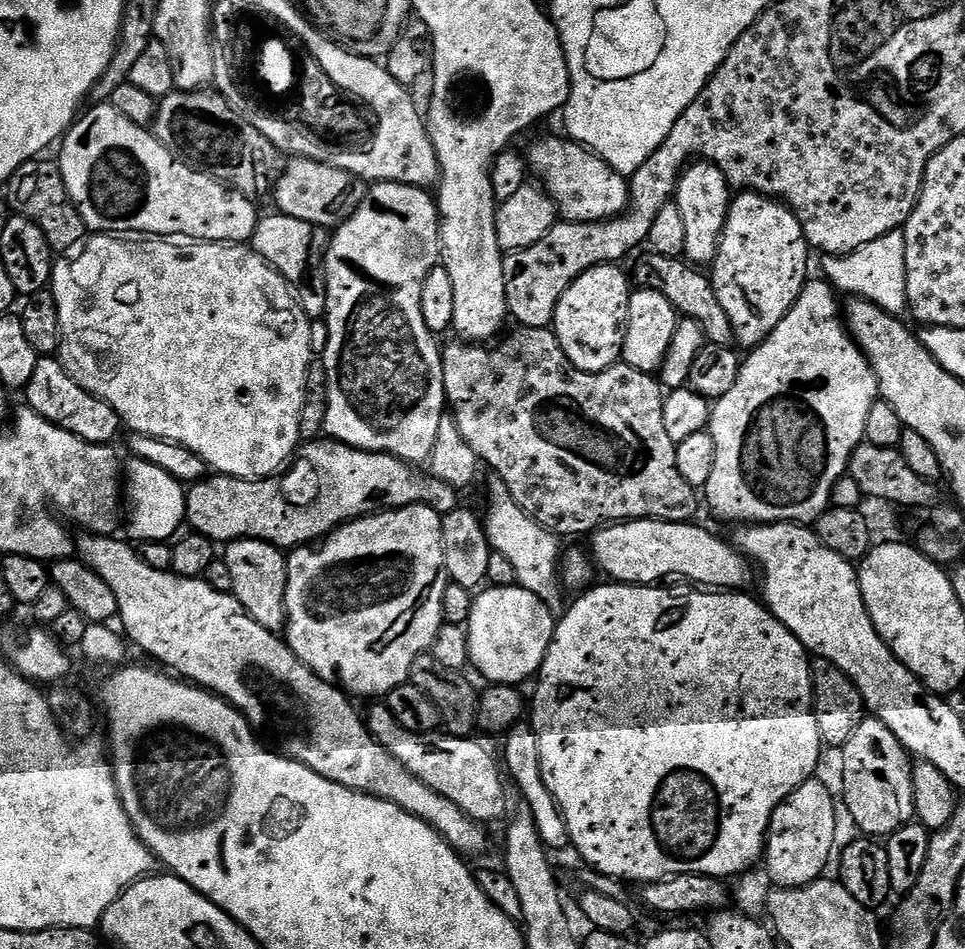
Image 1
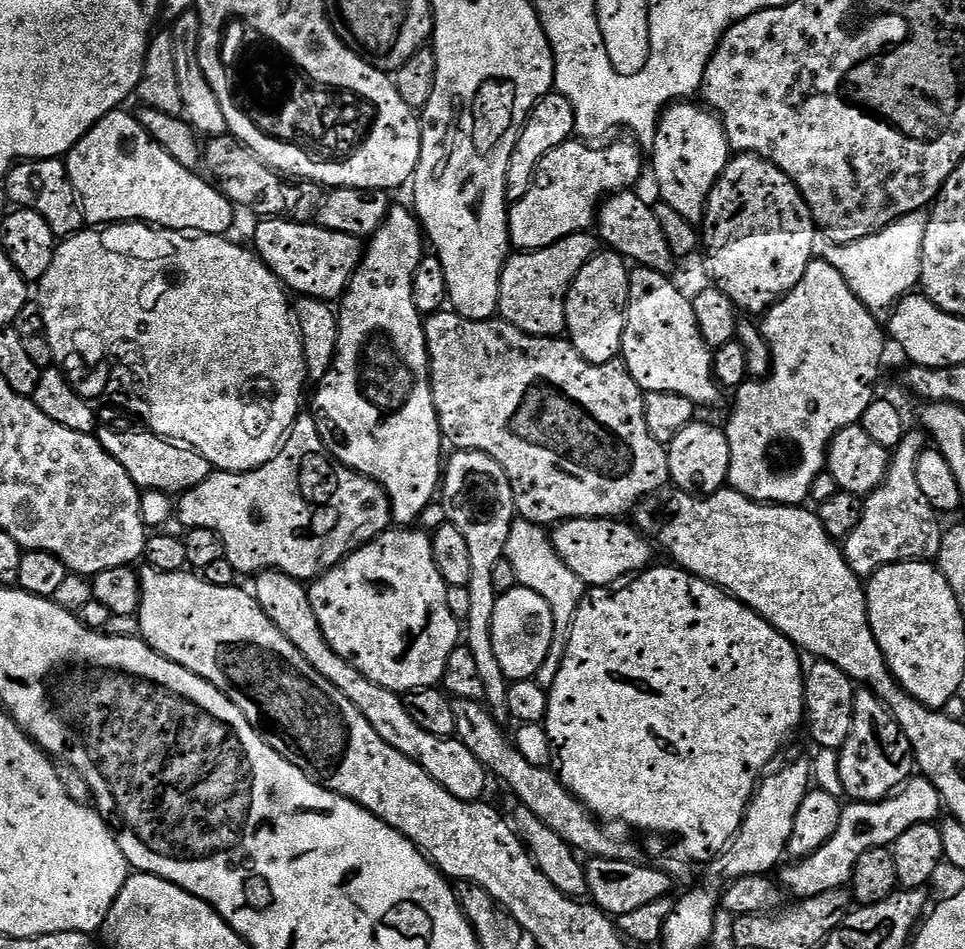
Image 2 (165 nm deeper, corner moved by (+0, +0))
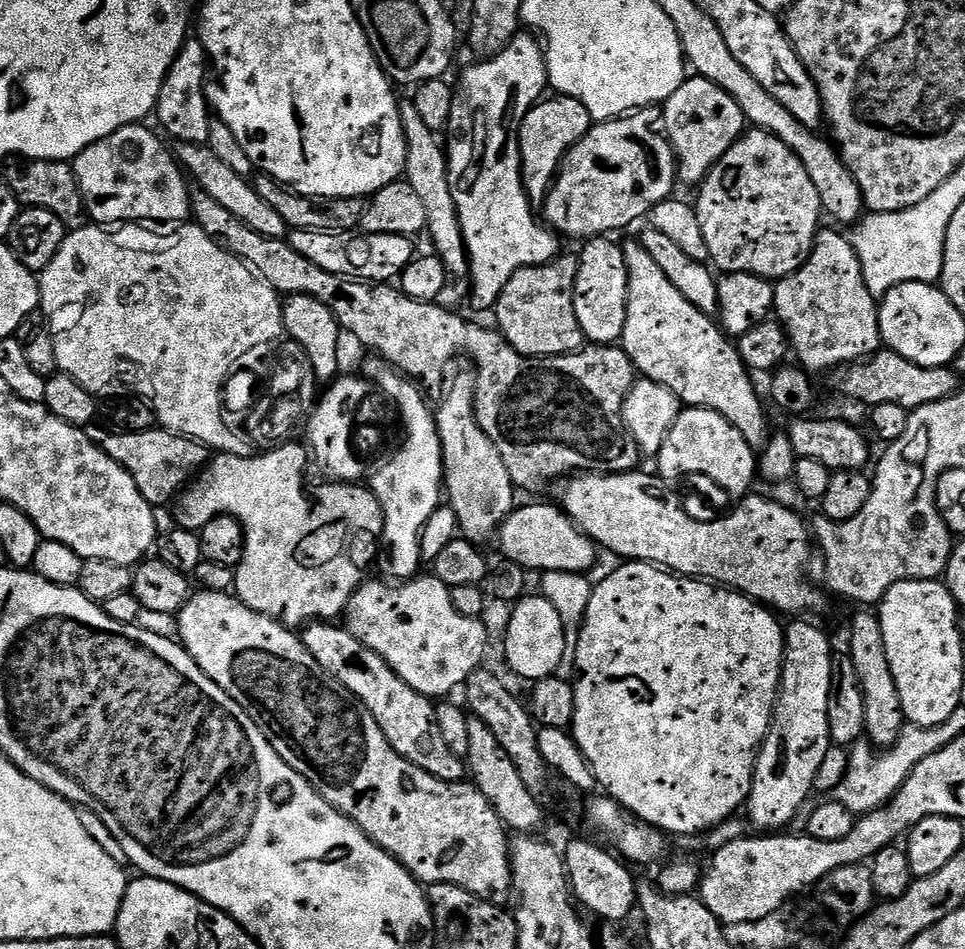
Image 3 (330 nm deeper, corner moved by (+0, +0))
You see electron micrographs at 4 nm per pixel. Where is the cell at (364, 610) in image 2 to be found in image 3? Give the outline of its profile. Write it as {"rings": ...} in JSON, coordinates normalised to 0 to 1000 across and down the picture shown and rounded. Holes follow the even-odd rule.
{"rings":[[[451,605],[439,606],[409,617],[397,610],[374,615],[360,639],[359,661],[371,677],[397,693],[421,723],[445,736],[460,736],[503,699],[506,666],[501,652],[479,651],[470,643],[467,623]]]}

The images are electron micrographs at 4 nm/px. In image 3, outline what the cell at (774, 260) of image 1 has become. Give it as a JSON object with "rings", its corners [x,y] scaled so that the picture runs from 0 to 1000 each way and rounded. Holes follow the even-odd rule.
{"rings":[[[787,137],[768,143],[761,154],[756,154],[756,158],[752,158],[730,193],[724,195],[723,202],[725,208],[719,211],[719,218],[727,238],[727,251],[732,251],[737,277],[743,283],[746,281],[747,288],[772,287],[791,295],[807,297],[822,291],[837,275],[846,258],[846,247],[852,240],[848,200],[844,200],[844,192],[839,192],[835,175],[831,175],[819,154],[805,143]]]}

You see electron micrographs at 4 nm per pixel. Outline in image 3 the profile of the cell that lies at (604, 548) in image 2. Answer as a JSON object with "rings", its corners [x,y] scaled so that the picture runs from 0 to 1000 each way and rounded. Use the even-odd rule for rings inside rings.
{"rings":[[[547,531],[536,534],[518,555],[516,574],[522,583],[521,589],[539,594],[544,601],[555,605],[566,603],[612,604],[618,594],[620,575],[606,561],[598,556],[579,534],[572,531]]]}

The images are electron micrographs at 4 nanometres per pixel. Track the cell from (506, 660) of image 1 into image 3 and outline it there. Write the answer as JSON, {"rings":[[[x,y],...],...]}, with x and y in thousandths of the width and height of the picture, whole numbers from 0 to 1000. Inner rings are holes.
{"rings":[[[563,626],[544,627],[543,631],[536,632],[530,642],[531,650],[526,653],[526,663],[522,666],[522,691],[526,700],[546,719],[565,717],[568,712],[574,712],[583,693],[584,666],[582,651],[578,651],[578,643],[568,633]]]}

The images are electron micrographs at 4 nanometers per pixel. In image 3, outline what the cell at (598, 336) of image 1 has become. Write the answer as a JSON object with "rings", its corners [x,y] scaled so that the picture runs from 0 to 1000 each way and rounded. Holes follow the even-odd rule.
{"rings":[[[615,251],[604,258],[599,266],[601,283],[599,293],[595,297],[595,331],[599,331],[599,344],[605,350],[605,357],[610,364],[637,364],[646,359],[649,344],[649,327],[651,326],[651,286],[647,262],[634,251]]]}

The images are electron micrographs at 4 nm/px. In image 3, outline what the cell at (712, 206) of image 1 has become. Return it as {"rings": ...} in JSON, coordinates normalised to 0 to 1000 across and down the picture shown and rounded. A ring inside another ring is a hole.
{"rings":[[[718,79],[688,106],[686,135],[696,153],[696,161],[701,163],[704,193],[724,196],[752,162],[752,158],[756,158],[756,154],[772,142],[773,128],[765,107],[761,107],[752,95],[726,80]]]}

